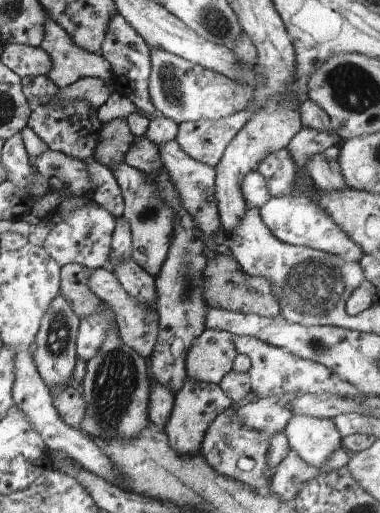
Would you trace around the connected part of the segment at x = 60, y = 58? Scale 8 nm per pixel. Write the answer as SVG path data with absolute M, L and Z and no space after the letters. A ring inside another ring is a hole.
M48 17L44 25L44 41L40 46L51 56L52 68L48 76L58 85L59 89L64 89L81 78L99 78L106 83L114 84L114 77L110 63L99 53L93 53L79 47L71 36L51 17Z

